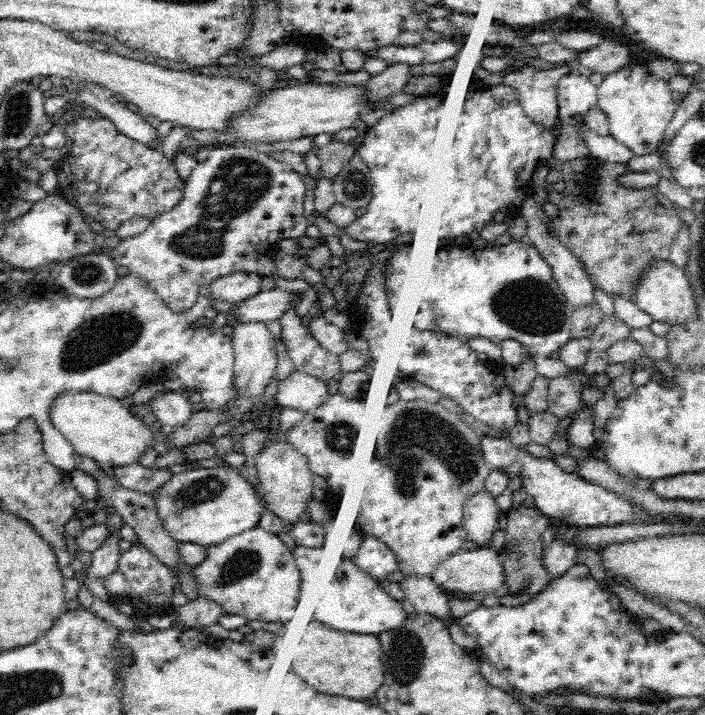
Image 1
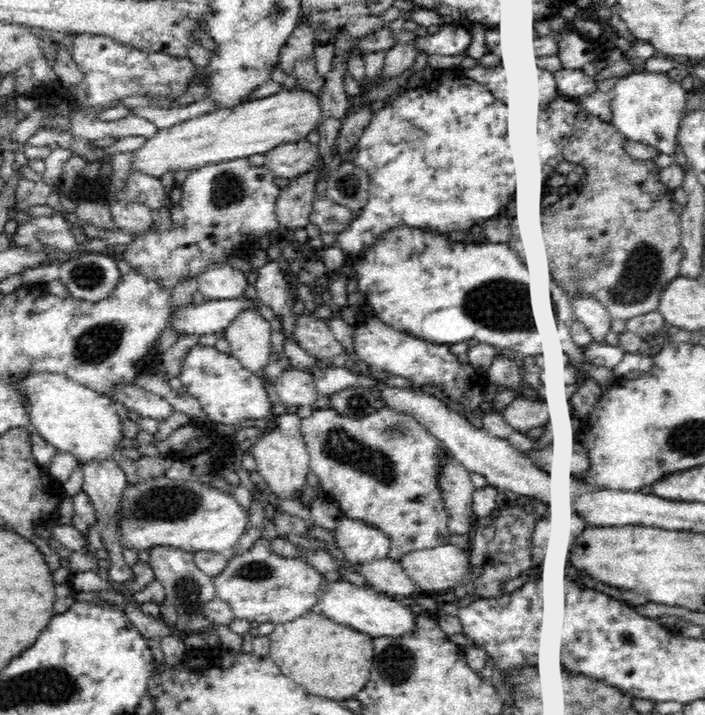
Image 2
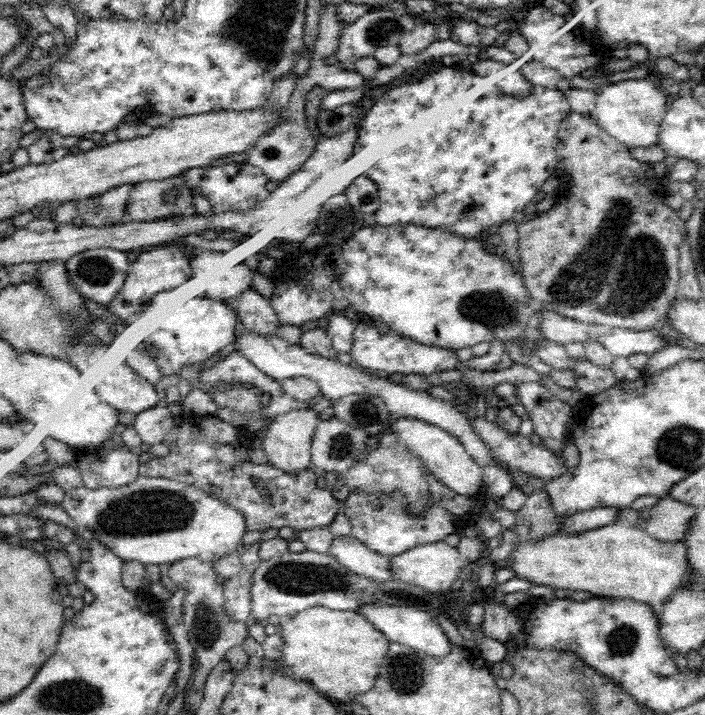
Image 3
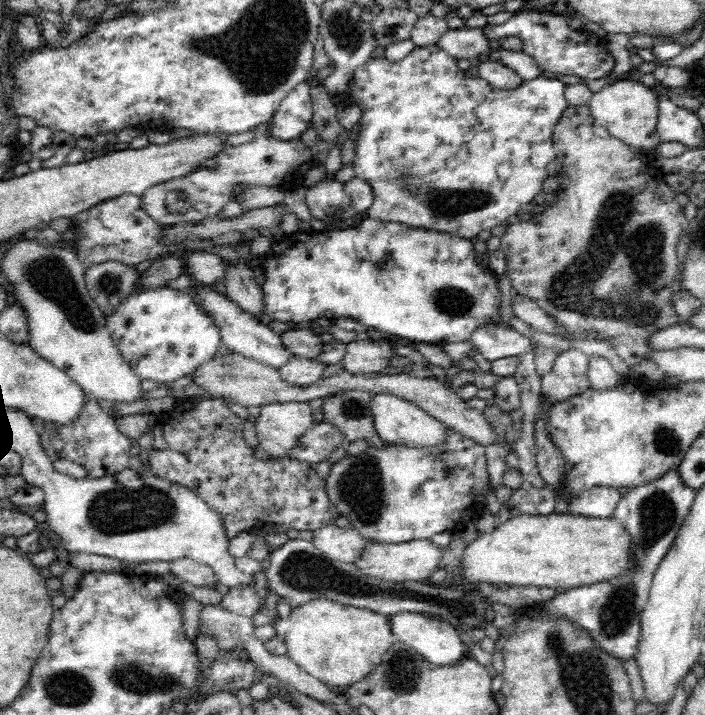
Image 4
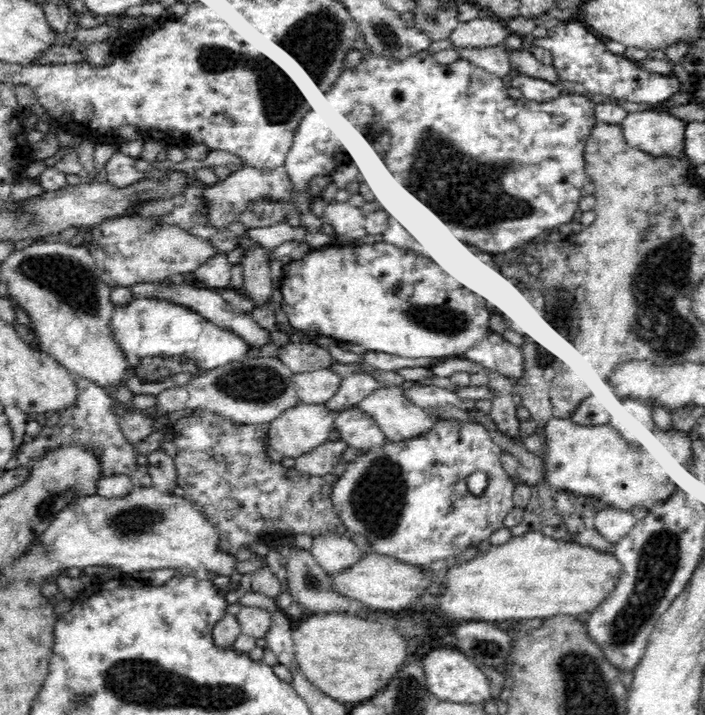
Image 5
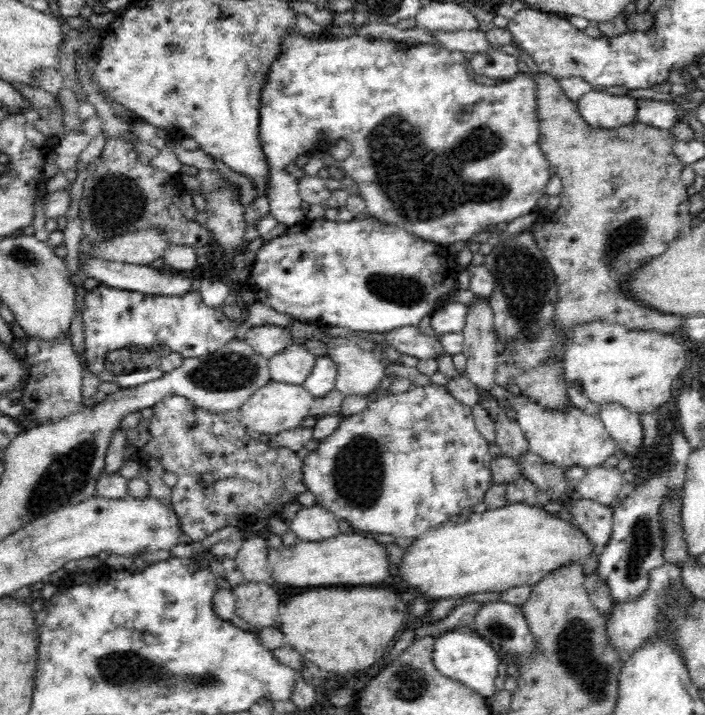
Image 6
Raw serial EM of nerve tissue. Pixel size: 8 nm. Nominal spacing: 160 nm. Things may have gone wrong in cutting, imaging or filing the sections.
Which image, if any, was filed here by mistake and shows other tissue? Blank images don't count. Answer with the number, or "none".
none

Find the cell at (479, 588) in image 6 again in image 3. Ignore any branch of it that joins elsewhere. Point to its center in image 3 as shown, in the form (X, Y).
(619, 561)

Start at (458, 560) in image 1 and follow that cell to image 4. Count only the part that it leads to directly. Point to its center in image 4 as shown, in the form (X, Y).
(416, 561)

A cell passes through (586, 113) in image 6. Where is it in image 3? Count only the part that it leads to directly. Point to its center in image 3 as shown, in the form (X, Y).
(633, 111)

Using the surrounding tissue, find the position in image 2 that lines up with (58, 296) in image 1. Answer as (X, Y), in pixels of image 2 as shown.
(57, 298)

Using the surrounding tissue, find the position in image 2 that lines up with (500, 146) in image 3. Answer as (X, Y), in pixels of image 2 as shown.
(486, 144)

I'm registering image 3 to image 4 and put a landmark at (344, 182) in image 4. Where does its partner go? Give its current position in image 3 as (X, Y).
(348, 187)

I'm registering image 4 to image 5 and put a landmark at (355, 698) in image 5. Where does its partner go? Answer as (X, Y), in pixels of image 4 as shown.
(352, 675)

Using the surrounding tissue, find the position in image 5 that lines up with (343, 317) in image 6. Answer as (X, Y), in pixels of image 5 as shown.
(363, 337)

